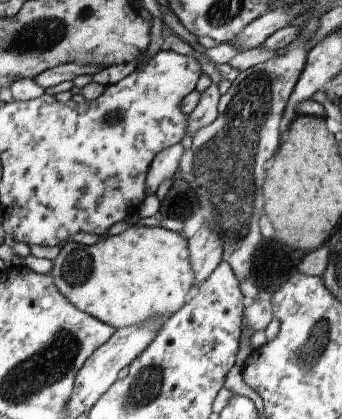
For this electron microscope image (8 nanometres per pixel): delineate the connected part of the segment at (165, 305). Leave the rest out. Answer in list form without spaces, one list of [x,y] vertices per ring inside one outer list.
[[[138,223],[121,234],[106,236],[96,244],[66,242],[59,258],[52,260],[50,275],[60,292],[77,308],[116,329],[141,322],[165,324],[185,306],[193,268],[189,266],[187,240],[177,231]]]

